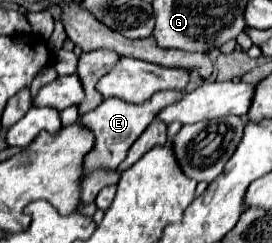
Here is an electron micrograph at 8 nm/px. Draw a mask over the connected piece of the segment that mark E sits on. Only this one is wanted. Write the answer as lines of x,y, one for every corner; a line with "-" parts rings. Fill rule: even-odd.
163,90
163,92
153,94
143,104
129,104
125,100
119,100
119,98
107,98
93,112
85,114
81,118
81,122
95,134
95,148
85,156
85,170
87,172
93,172
97,168
115,170
125,160
129,148
139,138
139,134
143,134
143,130
155,120
155,116
163,108
171,106
173,102
179,102
181,94
183,94
183,90

